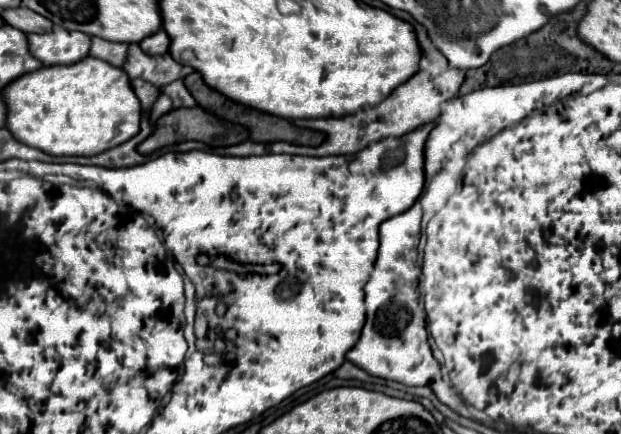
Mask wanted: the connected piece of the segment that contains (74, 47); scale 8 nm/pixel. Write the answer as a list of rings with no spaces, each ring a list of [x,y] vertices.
[[[52,29],[50,33],[30,33],[26,35],[28,49],[32,57],[42,61],[44,65],[70,65],[88,55],[90,37],[80,31]]]

